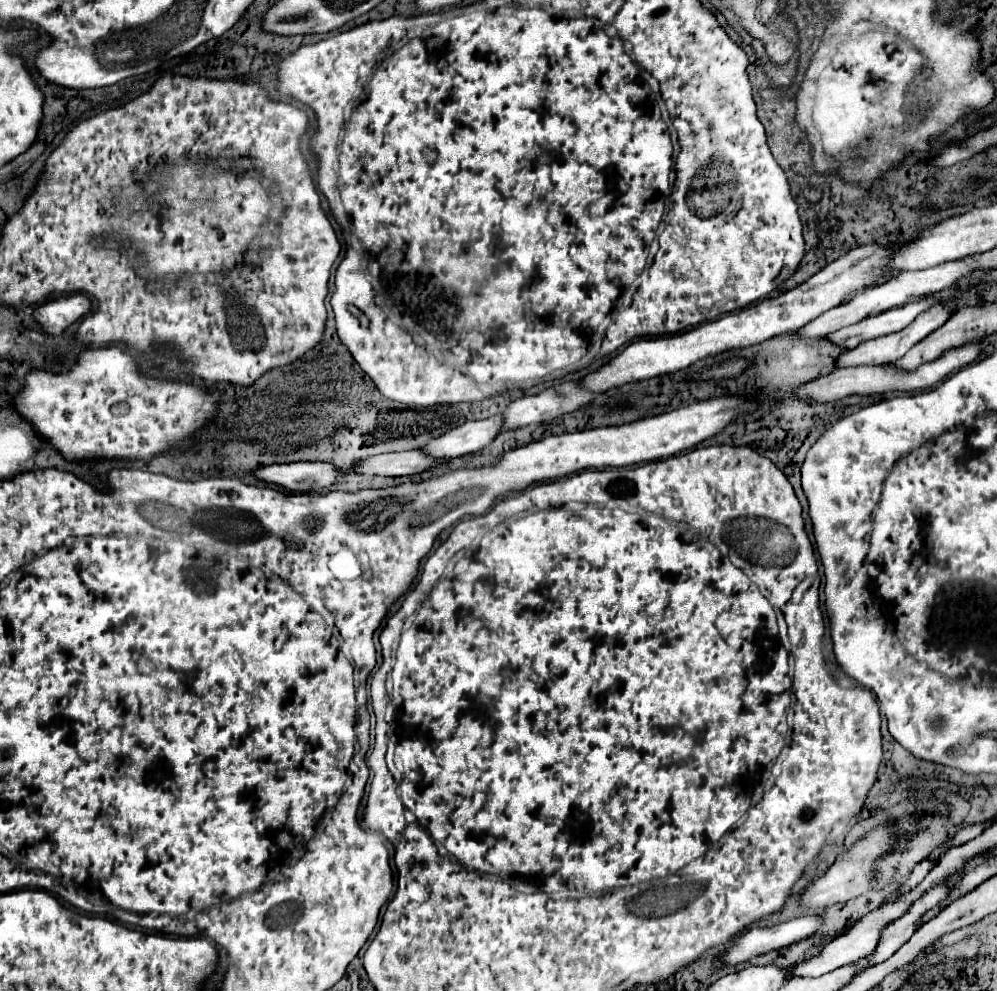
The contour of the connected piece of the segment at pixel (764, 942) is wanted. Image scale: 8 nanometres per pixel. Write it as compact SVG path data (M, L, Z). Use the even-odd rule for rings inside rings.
M801 916L773 928L751 928L741 934L731 948L719 958L719 964L743 964L753 956L779 950L811 938L823 926L823 916Z

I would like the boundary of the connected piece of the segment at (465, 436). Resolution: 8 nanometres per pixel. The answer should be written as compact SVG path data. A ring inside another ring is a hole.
M491 416L485 420L465 422L463 426L453 428L451 432L439 436L439 440L431 440L423 448L423 452L433 456L445 456L445 458L457 458L463 454L477 452L485 448L489 442L493 442L503 432L503 416Z

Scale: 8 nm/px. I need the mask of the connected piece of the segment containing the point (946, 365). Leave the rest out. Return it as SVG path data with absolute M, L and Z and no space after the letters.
M981 342L945 352L939 360L933 360L931 364L923 364L923 368L917 368L915 372L897 372L895 366L855 366L855 368L839 368L833 370L825 376L819 376L807 384L801 384L795 392L795 398L799 400L807 400L807 402L819 402L819 404L827 404L827 402L835 402L841 400L845 396L851 394L883 394L883 392L891 392L891 390L925 390L925 388L933 388L937 386L943 378L947 378L951 372L971 364L981 352Z

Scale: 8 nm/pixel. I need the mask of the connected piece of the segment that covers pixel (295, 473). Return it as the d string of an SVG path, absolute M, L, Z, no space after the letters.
M293 462L265 466L257 470L255 476L265 482L283 486L291 492L311 492L333 486L335 482L339 482L343 472L327 462Z

